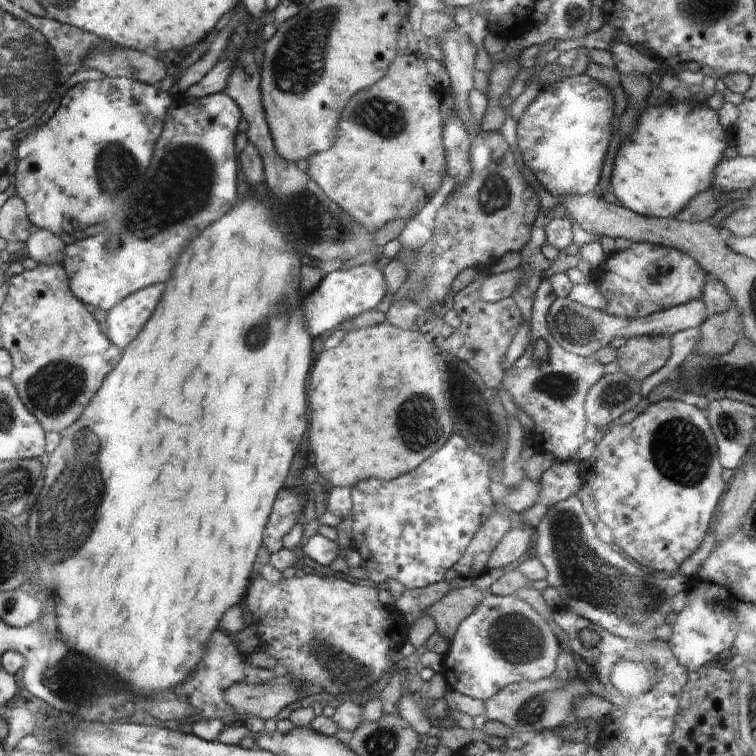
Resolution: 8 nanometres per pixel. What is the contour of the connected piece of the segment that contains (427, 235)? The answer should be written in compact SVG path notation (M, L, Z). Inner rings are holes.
M446 176L436 194L416 213L404 226L397 237L406 250L419 250L428 240L433 238L436 212L444 207L446 198L456 190L456 181L452 176Z

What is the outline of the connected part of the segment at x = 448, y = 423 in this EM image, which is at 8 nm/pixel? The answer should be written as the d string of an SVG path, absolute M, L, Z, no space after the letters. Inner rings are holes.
M388 322L354 329L345 333L342 342L320 354L320 358L316 360L312 372L310 372L310 380L308 382L308 450L312 450L314 454L314 466L316 470L333 487L353 487L360 481L370 478L380 478L380 480L392 480L418 468L427 458L430 458L445 442L448 442L454 424L448 416L446 404L444 404L444 396L442 396L442 388L440 388L440 376L438 376L438 366L436 366L434 348L427 342L425 336L417 330L404 330L397 326L392 326ZM334 450L360 450L362 452L370 452L370 454L332 454Z

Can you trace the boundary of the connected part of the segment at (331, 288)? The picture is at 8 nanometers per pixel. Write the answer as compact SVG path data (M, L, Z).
M374 264L358 265L328 273L314 292L302 298L306 328L312 336L320 336L332 328L337 328L338 324L342 324L345 320L352 320L366 310L376 309L378 303L386 296L386 292L388 286L384 282L384 275Z

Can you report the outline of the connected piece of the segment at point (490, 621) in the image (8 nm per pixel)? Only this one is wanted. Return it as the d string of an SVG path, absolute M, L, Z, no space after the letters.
M488 593L484 602L460 622L454 638L449 642L449 650L444 654L442 673L451 690L485 701L509 684L536 682L540 678L552 676L556 670L556 658L561 651L558 646L558 638L555 633L552 634L548 622L525 600L516 594L494 596Z

